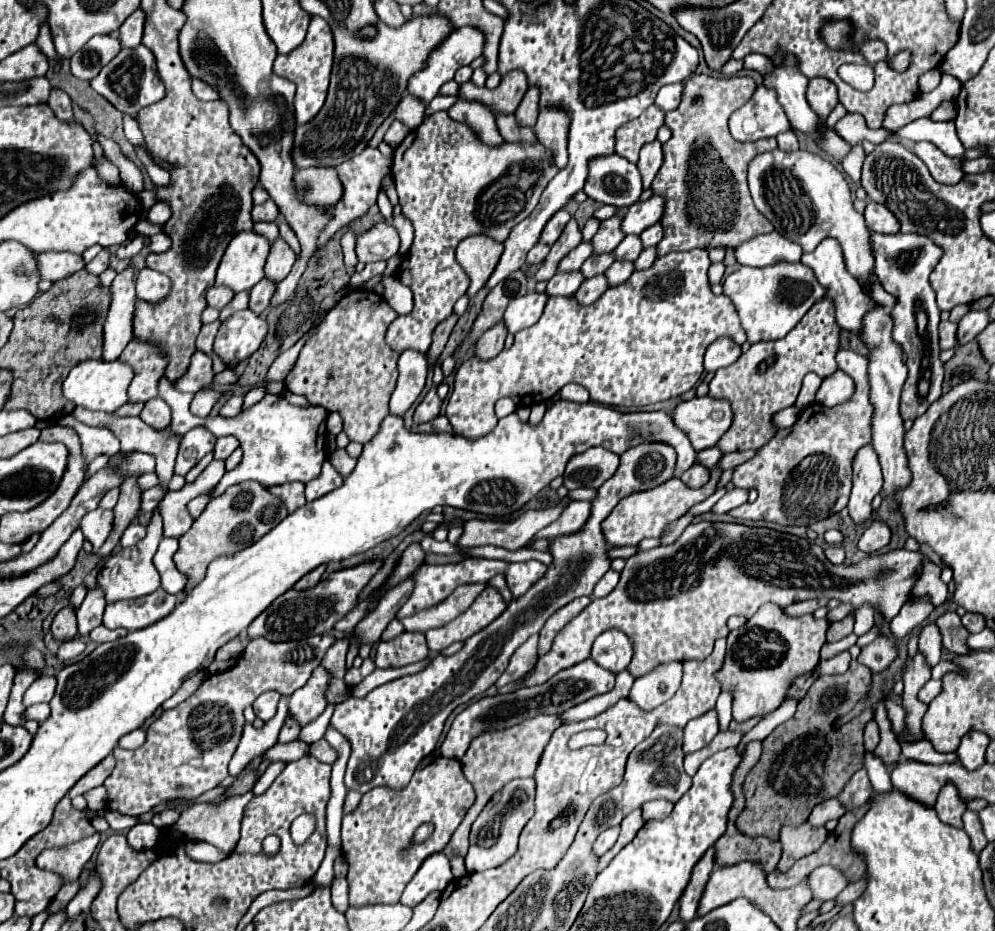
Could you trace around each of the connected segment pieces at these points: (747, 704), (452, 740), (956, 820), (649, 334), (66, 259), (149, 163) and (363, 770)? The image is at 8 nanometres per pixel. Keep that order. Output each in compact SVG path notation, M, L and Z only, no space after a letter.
M764 603L746 625L732 631L718 681L722 689L734 689L734 719L746 721L756 715L768 715L780 707L790 681L818 665L828 627L830 619L816 619L814 615L788 617L782 607Z
M586 659L570 669L564 669L562 673L554 675L550 681L546 681L544 685L538 685L538 687L524 687L524 689L518 689L514 693L504 693L504 695L496 695L496 697L484 697L484 699L478 699L474 701L472 705L468 705L452 723L442 747L438 749L438 755L442 757L448 757L448 759L460 759L470 741L478 735L478 733L484 733L486 729L506 729L510 725L516 725L516 723L522 723L524 719L530 719L530 717L536 717L536 715L544 715L544 713L564 713L568 711L570 707L578 705L578 703L584 703L596 695L602 695L602 693L608 693L614 689L614 681L616 681L616 675L604 667L600 667L598 663L594 663L592 659Z
M946 785L946 789L942 789L934 809L942 823L958 829L962 827L962 813L966 811L966 803L958 801L958 791L954 789L954 785Z
M692 249L684 253L668 253L658 257L650 269L634 271L632 277L616 287L610 287L592 305L580 305L574 297L550 297L540 321L530 329L522 329L514 337L510 349L496 357L482 361L478 357L466 359L454 377L454 389L446 407L446 417L458 435L470 439L494 429L494 403L510 397L518 406L532 407L552 399L564 385L578 383L590 391L594 403L608 407L644 407L650 403L678 397L692 389L700 379L704 367L704 351L718 337L734 337L738 345L746 341L738 313L726 295L714 295L708 283L708 251Z
M48 251L48 253L38 255L38 269L42 273L42 279L48 279L48 281L66 279L84 267L86 267L86 263L84 263L82 255L76 255L76 253Z
M136 147L136 153L138 153L138 157L140 157L140 161L144 163L144 167L146 167L146 171L148 171L148 175L150 175L150 179L154 181L154 185L156 187L170 187L172 185L172 179L170 179L170 173L166 173L164 169L160 169L142 149L138 149Z
M646 443L646 445L638 445L634 449L628 449L620 457L620 467L614 473L614 477L610 481L606 481L598 489L596 497L592 499L592 511L590 511L586 525L576 533L560 535L560 537L550 541L548 553L552 555L552 563L548 565L548 571L544 573L544 577L540 581L536 581L522 597L512 599L510 605L506 607L506 611L498 619L494 619L488 627L484 627L476 635L468 637L464 641L464 647L458 653L454 653L450 657L436 655L424 671L410 675L410 677L394 679L392 683L386 683L386 685L380 685L378 689L368 693L368 697L364 697L364 699L350 697L348 701L336 705L334 715L332 715L332 725L350 741L350 747L352 747L348 767L346 767L346 787L360 791L360 793L366 793L366 791L380 787L380 785L386 785L386 787L392 787L392 789L404 789L410 783L412 773L416 771L418 763L436 749L436 743L442 735L442 727L444 727L446 719L450 717L450 713L458 705L472 701L474 697L484 693L490 685L494 685L498 681L498 677L504 673L512 653L530 635L538 633L552 613L556 613L560 607L568 605L570 601L574 601L582 595L592 595L594 585L610 569L610 563L612 563L612 559L608 557L608 549L612 549L612 547L608 545L608 541L602 535L602 521L612 513L612 509L618 505L620 499L624 499L632 493L638 493L638 491L654 489L654 487L666 483L670 477L674 477L674 465L676 465L676 453L674 453L674 449L670 449L670 445L650 445L650 443Z

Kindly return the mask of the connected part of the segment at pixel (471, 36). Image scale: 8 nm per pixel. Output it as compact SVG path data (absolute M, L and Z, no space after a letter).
M466 25L466 27L456 29L456 31L440 45L440 49L434 49L434 55L430 55L430 61L428 61L426 69L418 71L418 73L410 79L410 83L408 83L408 93L420 97L424 103L430 103L430 101L438 95L440 87L442 87L444 83L448 83L448 81L454 79L454 73L456 73L460 67L470 65L474 59L478 59L478 57L484 53L484 41L486 41L486 39L484 39L484 33L482 33L480 29L476 29L476 27Z

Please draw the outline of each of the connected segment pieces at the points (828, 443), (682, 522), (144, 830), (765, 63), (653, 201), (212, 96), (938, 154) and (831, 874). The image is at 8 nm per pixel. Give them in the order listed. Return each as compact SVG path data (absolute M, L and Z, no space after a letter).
M838 351L836 361L842 371L854 379L854 395L836 405L808 407L792 429L778 431L778 435L766 443L758 455L734 468L732 483L742 489L756 489L758 499L746 503L740 509L730 511L738 521L772 521L778 525L812 525L830 515L840 513L848 505L852 489L852 461L862 445L872 441L872 415L868 383L868 359L854 351Z
M686 515L670 523L670 525L668 525L667 527L666 533L660 538L661 543L664 545L668 545L676 541L678 537L682 534L684 529L692 523L694 516L695 515Z
M140 823L138 827L130 829L126 835L128 845L134 851L148 851L148 849L156 849L162 841L162 831L156 829L152 823Z
M748 55L748 57L744 57L744 67L758 71L762 77L766 77L766 75L772 73L770 65L772 63L766 57L762 57L762 55Z
M652 195L648 201L638 201L634 203L626 217L624 217L624 223L622 223L622 231L624 233L642 233L642 229L646 229L648 225L654 225L662 219L662 213L664 213L664 205L666 205L666 199L660 197L660 195Z
M192 79L192 93L194 93L198 99L202 99L202 101L216 101L216 99L220 99L218 91L212 89L210 85L206 85L206 83L200 81L200 79Z
M928 141L924 143L916 143L914 145L914 153L928 165L932 177L938 181L938 183L944 183L944 185L954 185L958 183L964 173L960 169L960 159L952 159L952 157L946 157L936 145L930 145Z
M822 865L810 873L810 889L814 893L814 899L822 899L822 901L836 899L846 885L848 885L848 879L838 867Z

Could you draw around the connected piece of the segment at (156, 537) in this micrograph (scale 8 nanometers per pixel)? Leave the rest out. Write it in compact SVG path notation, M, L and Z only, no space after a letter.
M156 509L154 517L148 525L148 533L138 545L134 545L130 549L122 549L120 553L110 555L110 559L104 559L104 567L98 573L98 585L102 585L108 603L122 601L122 599L138 599L160 587L160 577L152 563L152 557L158 549L160 539L162 539L162 517L158 517L158 509Z

